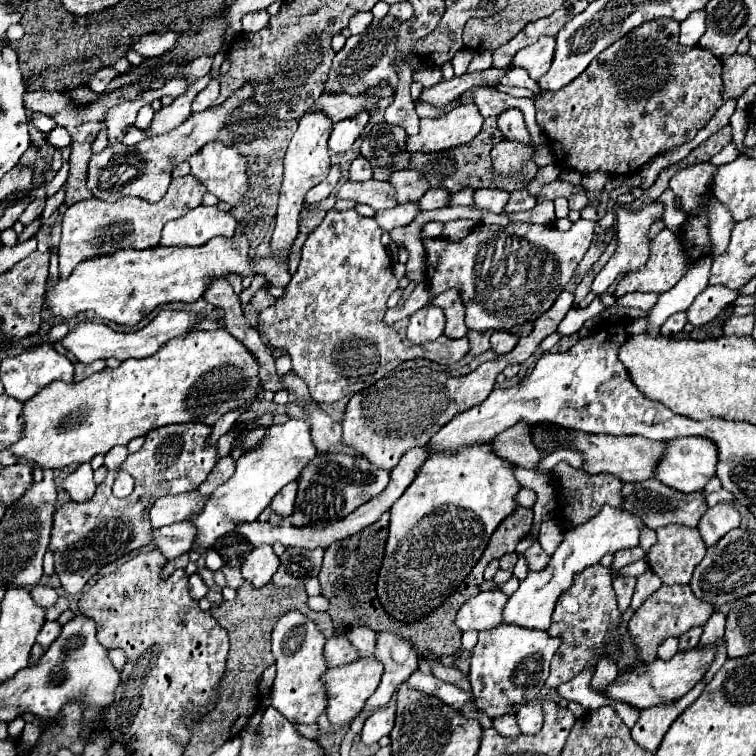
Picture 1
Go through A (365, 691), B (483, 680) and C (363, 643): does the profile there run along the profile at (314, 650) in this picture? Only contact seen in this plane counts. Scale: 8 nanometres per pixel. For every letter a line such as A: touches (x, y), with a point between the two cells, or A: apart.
A: touches (325, 688)
B: apart
C: apart

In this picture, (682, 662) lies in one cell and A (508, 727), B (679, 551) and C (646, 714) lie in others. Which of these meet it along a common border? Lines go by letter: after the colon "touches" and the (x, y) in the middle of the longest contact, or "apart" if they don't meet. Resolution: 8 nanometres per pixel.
A: apart
B: apart
C: touches (674, 700)

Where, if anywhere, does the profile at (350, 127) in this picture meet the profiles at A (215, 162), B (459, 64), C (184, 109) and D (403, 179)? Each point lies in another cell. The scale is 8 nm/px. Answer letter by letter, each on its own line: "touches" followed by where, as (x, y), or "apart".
A: apart
B: apart
C: apart
D: apart

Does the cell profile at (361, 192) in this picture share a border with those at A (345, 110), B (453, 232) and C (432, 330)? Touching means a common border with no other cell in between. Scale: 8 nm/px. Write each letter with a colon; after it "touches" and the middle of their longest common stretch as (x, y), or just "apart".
A: apart
B: apart
C: apart

